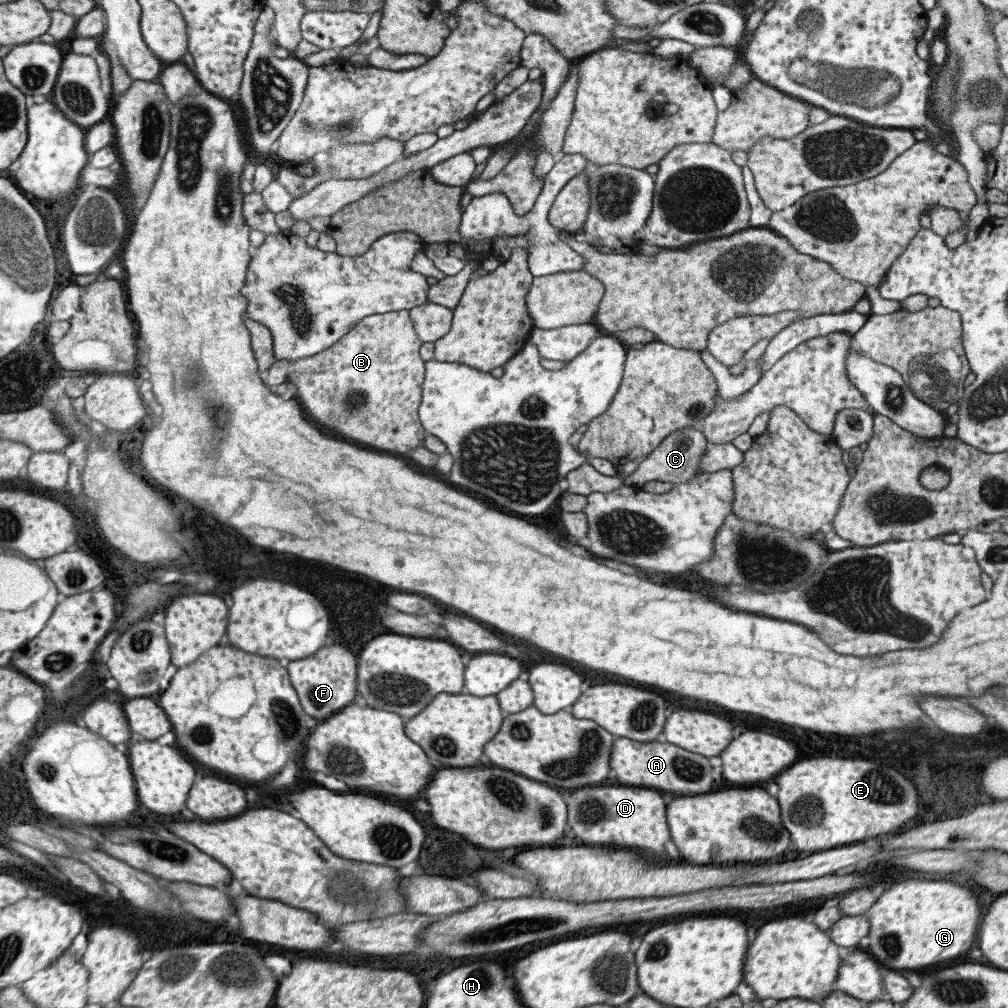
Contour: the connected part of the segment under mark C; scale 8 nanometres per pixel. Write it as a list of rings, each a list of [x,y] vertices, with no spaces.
[[[698,427],[679,428],[659,442],[659,445],[642,459],[635,471],[627,477],[623,477],[622,481],[625,485],[636,484],[639,486],[651,480],[670,482],[673,485],[687,482],[698,473],[699,459],[703,456],[707,444],[709,443],[705,441],[703,433]]]

